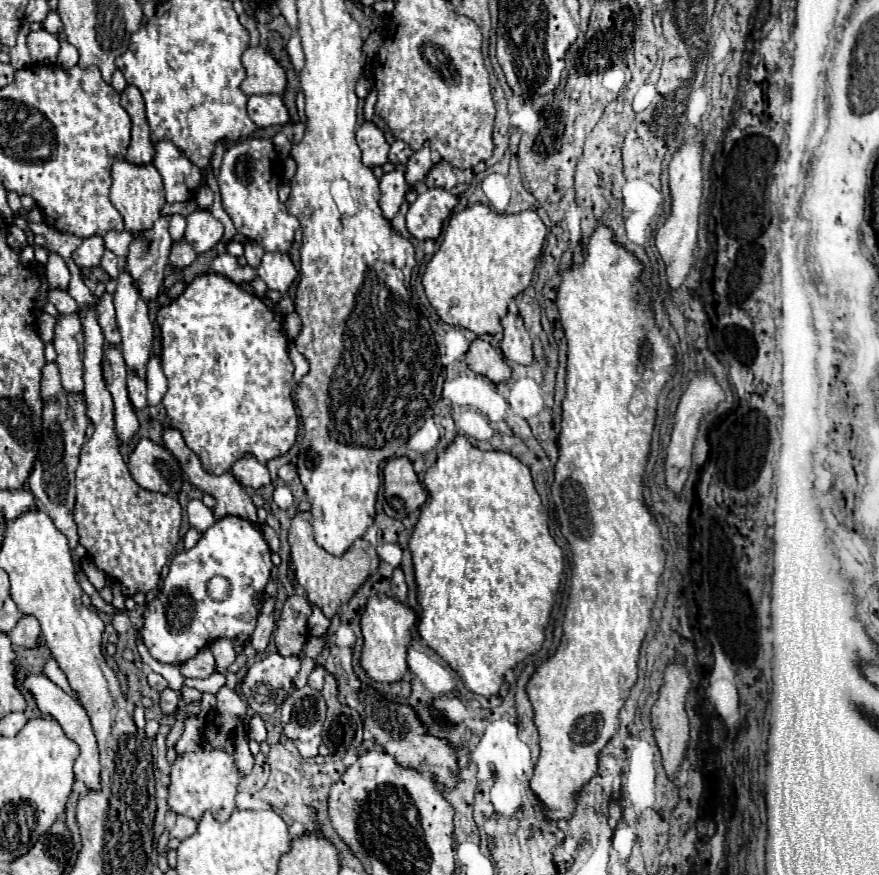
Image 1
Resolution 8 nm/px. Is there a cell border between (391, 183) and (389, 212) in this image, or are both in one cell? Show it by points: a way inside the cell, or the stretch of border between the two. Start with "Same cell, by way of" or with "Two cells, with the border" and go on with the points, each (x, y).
Same cell, by way of (390, 193)

